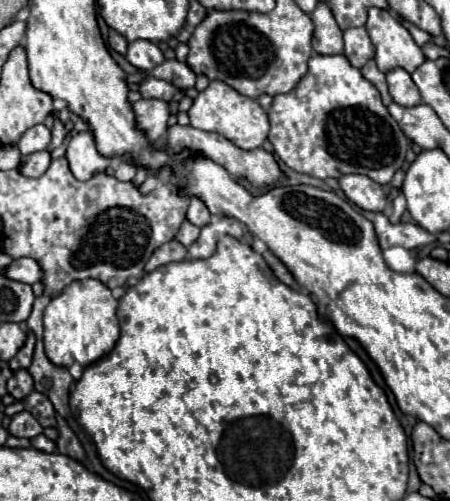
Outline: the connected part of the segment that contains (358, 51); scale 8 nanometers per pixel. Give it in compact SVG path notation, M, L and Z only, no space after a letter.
M355 27L355 29L345 29L343 31L343 41L345 41L345 51L343 55L353 67L363 67L369 59L375 55L375 47L365 31L365 27Z

